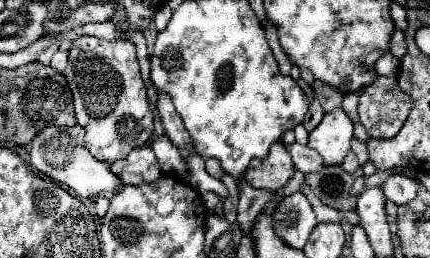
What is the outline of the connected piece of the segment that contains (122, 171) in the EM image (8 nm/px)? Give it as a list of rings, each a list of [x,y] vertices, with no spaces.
[[[148,145],[132,149],[126,159],[114,161],[110,165],[110,169],[116,171],[116,175],[126,185],[136,185],[136,183],[144,183],[144,181],[152,183],[162,175],[158,159],[156,159],[154,151]]]

